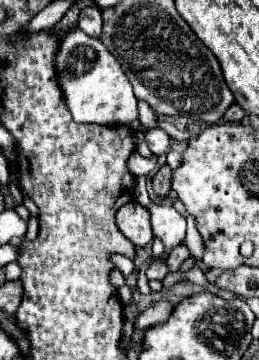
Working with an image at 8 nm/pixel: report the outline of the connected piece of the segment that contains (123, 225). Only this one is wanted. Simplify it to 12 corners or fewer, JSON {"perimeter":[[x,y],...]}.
{"perimeter":[[136,200],[116,212],[118,230],[146,246],[154,234],[150,214]]}

